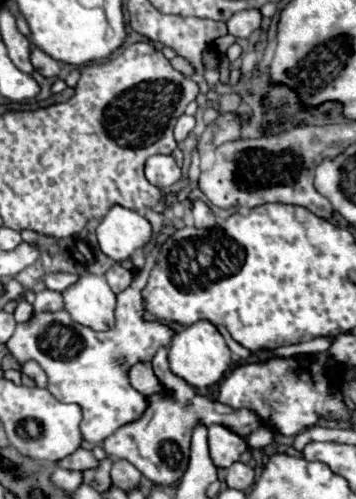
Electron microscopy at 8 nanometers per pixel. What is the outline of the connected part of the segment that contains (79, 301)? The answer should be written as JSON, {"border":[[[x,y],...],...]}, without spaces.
{"border":[[[87,274],[63,292],[69,316],[93,330],[107,330],[115,324],[115,294],[103,276]]]}

